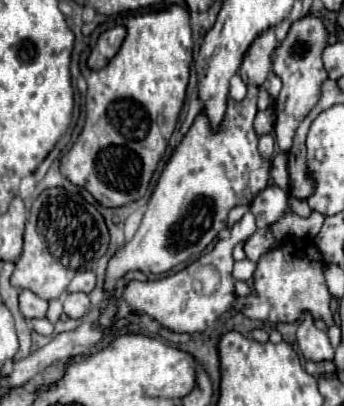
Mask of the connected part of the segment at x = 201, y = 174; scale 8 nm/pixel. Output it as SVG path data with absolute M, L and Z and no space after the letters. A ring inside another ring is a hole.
M248 88L246 98L240 102L230 98L224 120L218 126L218 130L212 130L210 118L206 116L204 110L196 116L194 124L184 134L182 142L172 152L170 160L166 162L166 166L160 174L158 184L148 200L140 228L136 230L134 238L130 242L126 242L124 250L118 252L110 260L110 268L106 270L108 292L114 292L116 280L120 276L124 276L128 270L140 270L144 274L148 274L148 272L164 274L182 262L198 258L208 248L208 244L218 236L218 232L226 226L228 212L238 204L250 204L254 200L254 196L266 188L268 176L270 176L270 162L260 158L258 136L252 128L252 122L256 116L256 100L258 100L258 88Z

